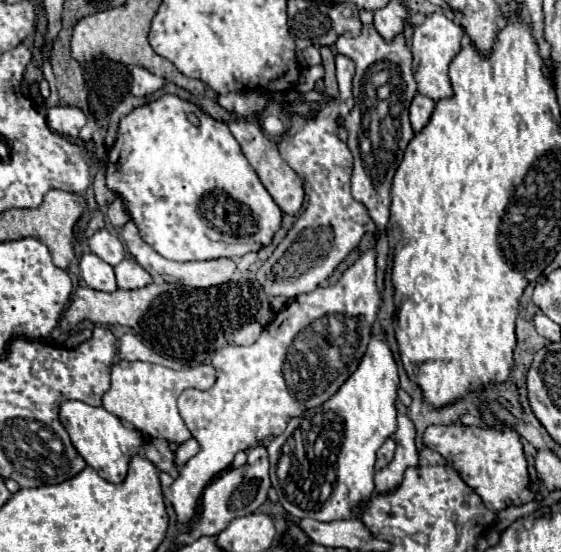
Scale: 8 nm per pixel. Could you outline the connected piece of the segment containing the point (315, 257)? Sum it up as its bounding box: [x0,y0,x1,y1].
[256,54,376,298]

